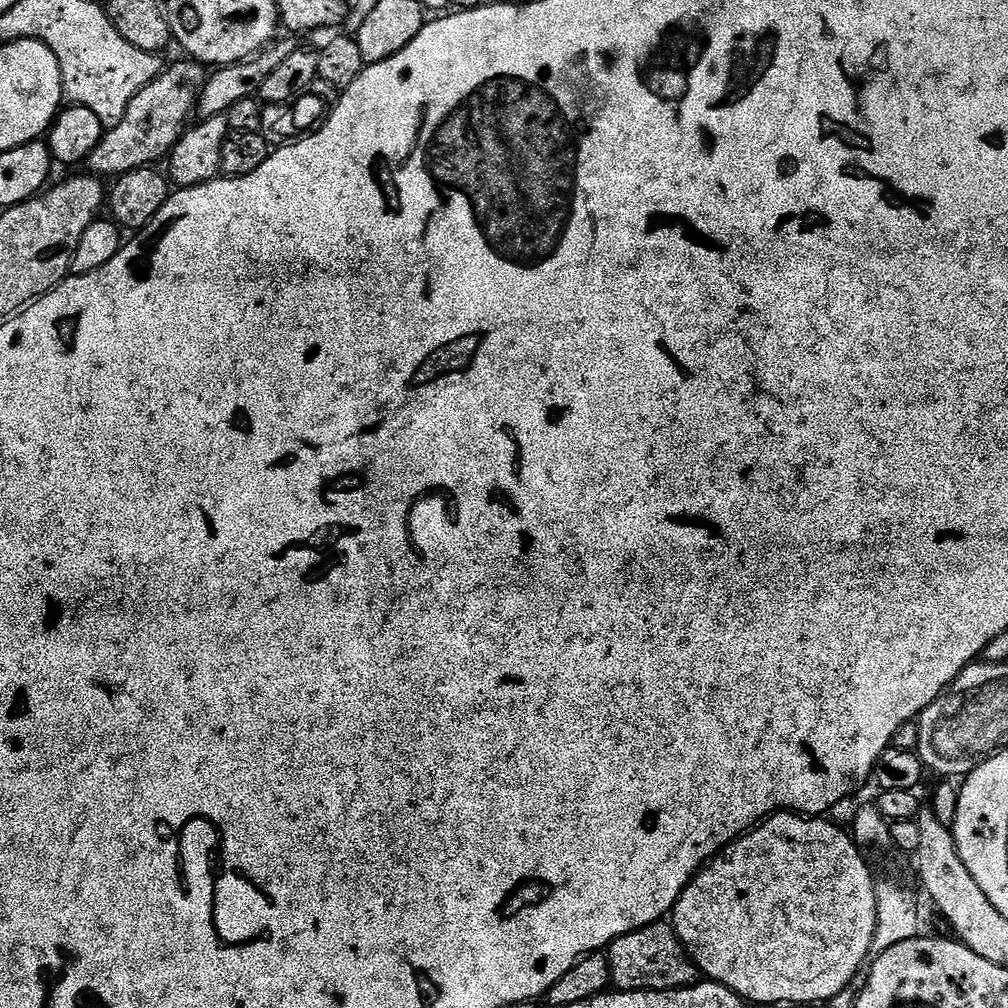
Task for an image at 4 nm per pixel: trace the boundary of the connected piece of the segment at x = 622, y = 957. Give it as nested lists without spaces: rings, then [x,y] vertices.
[[[668,922],[639,928],[612,941],[606,955],[610,962],[611,987],[622,992],[667,992],[670,988],[691,988],[702,976],[675,928]]]

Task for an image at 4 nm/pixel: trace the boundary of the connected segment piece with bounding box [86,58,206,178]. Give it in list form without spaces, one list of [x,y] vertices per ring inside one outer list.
[[[191,58],[183,59],[169,68],[167,65],[160,75],[155,76],[130,102],[122,122],[111,125],[105,131],[104,137],[86,161],[89,173],[101,178],[115,178],[135,168],[155,165],[172,151],[184,135],[186,125],[193,119],[192,112],[194,116],[197,111],[200,92],[204,89],[206,79],[205,65]]]

